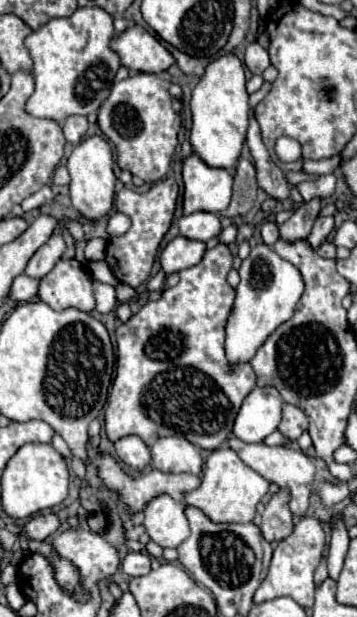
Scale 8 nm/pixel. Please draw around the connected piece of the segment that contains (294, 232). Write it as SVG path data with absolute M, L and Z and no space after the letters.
M313 198L309 202L303 202L295 210L295 214L279 226L279 238L285 242L305 240L309 236L309 230L313 228L313 222L317 220L319 210L321 210L321 198Z

